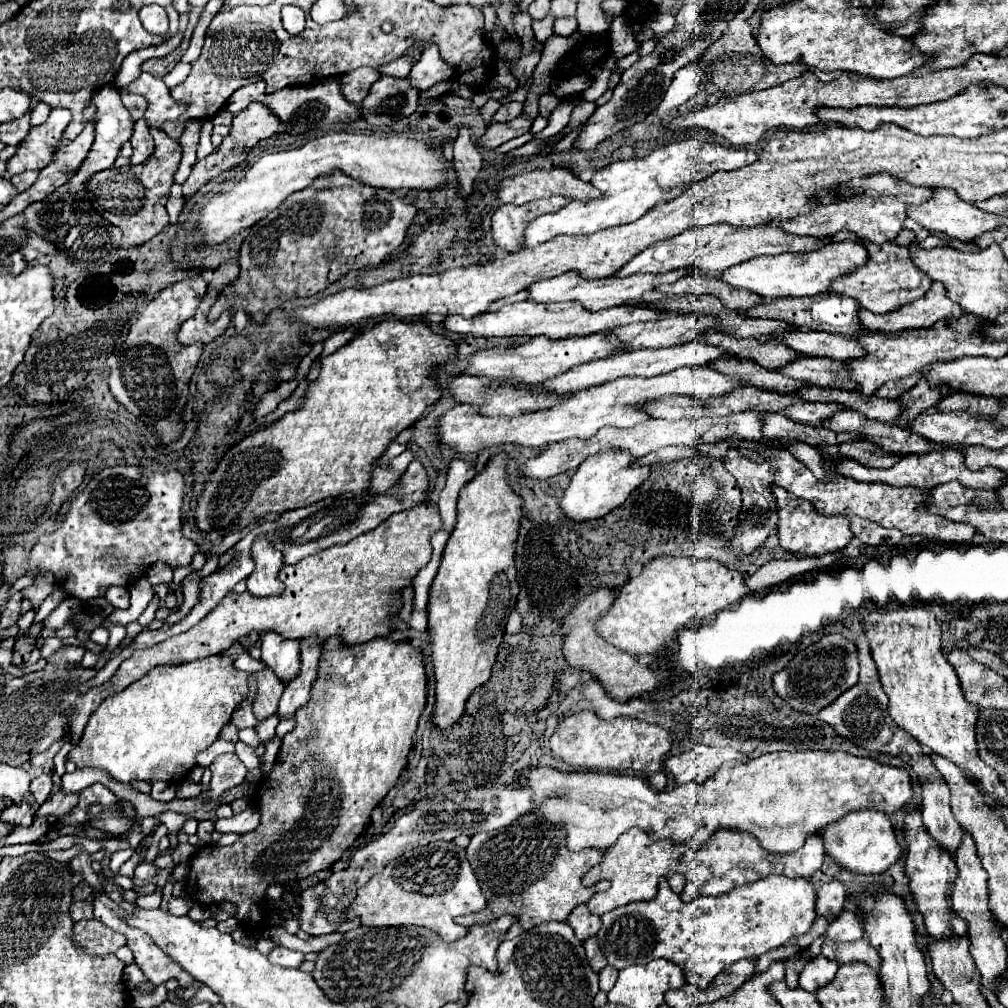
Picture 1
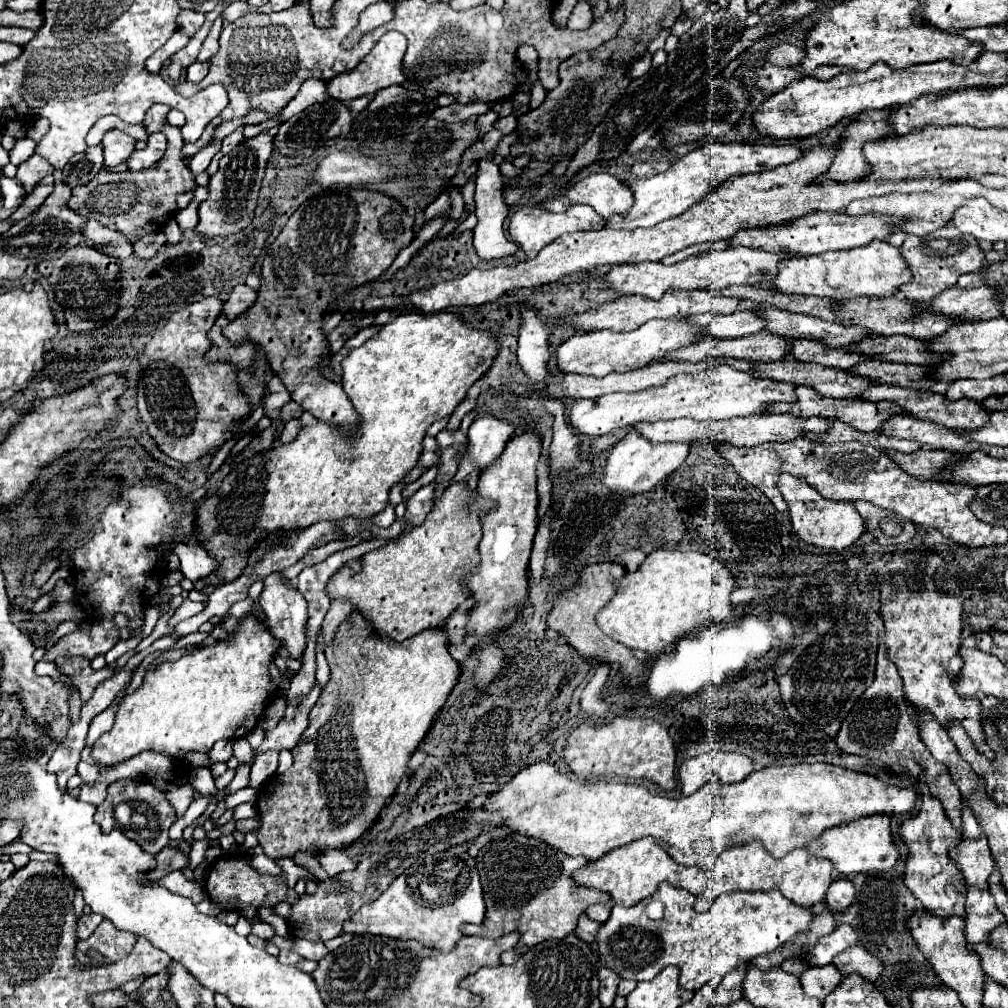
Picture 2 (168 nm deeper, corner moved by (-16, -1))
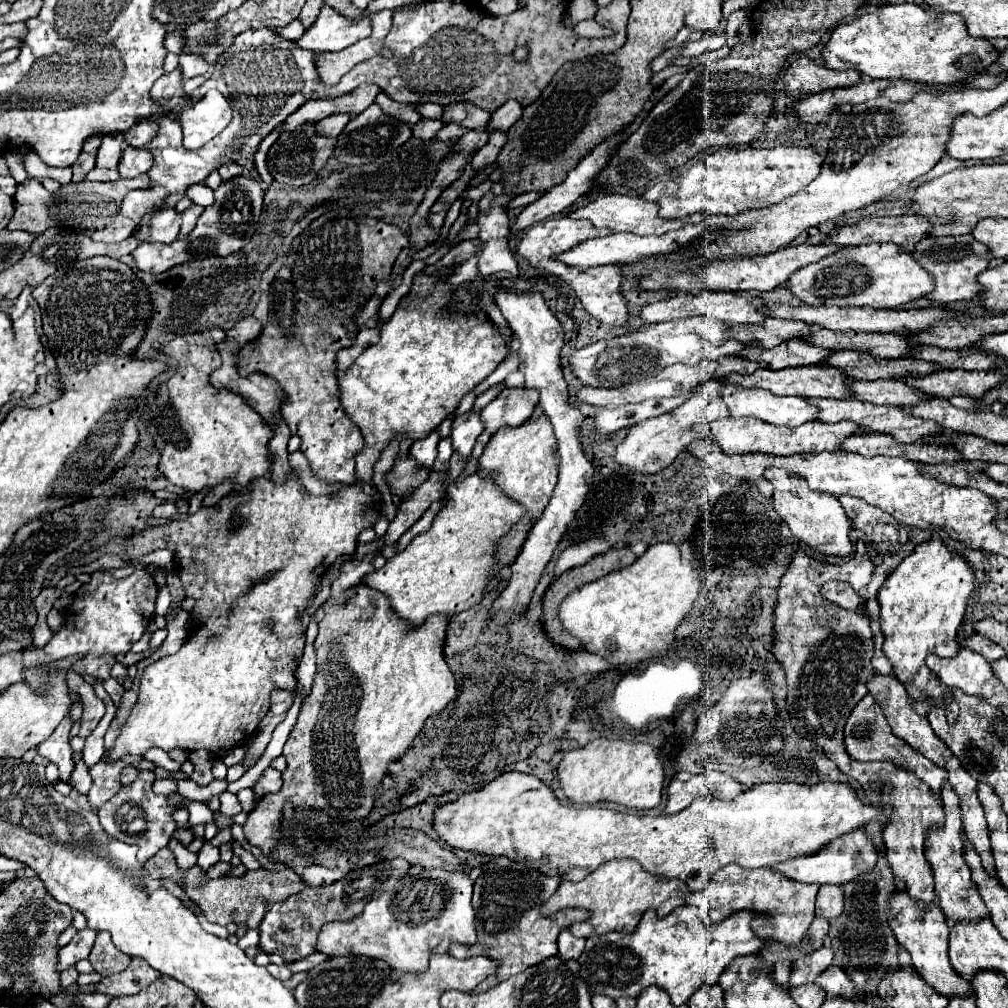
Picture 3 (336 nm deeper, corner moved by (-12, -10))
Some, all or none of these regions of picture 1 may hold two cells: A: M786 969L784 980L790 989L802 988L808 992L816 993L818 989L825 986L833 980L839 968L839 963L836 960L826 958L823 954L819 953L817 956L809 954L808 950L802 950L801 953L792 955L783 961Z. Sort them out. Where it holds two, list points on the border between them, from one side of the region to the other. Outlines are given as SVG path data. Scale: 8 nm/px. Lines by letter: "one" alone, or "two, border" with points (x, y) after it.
A: two, border (814, 956), (798, 976), (799, 987)

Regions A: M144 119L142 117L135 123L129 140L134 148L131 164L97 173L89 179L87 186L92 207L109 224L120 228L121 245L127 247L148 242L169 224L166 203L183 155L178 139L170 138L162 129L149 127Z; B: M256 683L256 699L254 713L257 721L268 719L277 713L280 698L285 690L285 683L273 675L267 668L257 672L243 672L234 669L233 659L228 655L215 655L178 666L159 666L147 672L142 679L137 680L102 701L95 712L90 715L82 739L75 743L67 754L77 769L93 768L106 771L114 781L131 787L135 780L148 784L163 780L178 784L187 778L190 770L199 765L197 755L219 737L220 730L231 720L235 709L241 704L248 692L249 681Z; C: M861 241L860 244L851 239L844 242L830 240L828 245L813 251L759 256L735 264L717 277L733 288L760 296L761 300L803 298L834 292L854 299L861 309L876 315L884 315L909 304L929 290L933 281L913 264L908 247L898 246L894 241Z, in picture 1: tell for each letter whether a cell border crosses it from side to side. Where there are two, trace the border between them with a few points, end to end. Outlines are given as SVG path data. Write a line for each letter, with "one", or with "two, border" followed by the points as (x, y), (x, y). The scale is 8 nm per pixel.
A: two, border (149, 127), (148, 130), (154, 144), (151, 154), (140, 163), (130, 164)
B: one
C: two, border (862, 242), (867, 258), (833, 278), (828, 283), (829, 292)

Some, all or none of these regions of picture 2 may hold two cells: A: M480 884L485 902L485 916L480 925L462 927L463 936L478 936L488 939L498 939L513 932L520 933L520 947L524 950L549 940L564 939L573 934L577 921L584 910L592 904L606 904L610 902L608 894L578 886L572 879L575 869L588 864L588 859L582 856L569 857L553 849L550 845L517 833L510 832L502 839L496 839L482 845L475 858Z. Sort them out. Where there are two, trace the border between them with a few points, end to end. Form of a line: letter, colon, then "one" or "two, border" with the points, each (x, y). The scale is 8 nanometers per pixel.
A: one

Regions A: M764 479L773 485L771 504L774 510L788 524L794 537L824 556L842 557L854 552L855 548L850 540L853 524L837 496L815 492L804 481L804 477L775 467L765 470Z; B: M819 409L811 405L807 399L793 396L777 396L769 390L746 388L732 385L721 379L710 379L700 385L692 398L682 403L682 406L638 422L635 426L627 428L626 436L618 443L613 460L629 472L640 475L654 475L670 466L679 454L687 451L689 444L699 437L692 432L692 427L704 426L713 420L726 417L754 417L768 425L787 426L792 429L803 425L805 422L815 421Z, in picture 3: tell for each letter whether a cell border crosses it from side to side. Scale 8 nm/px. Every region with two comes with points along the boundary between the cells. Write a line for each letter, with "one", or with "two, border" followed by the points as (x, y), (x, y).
A: one
B: two, border (722, 381), (719, 396), (727, 408), (729, 416)

